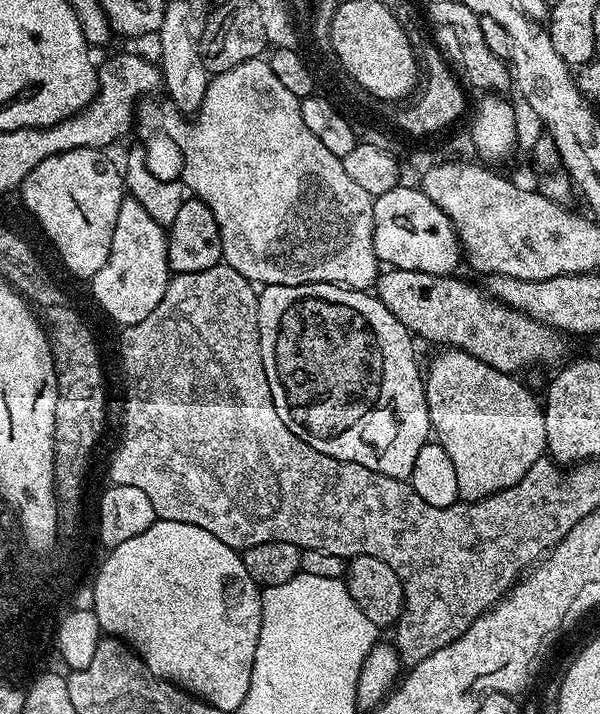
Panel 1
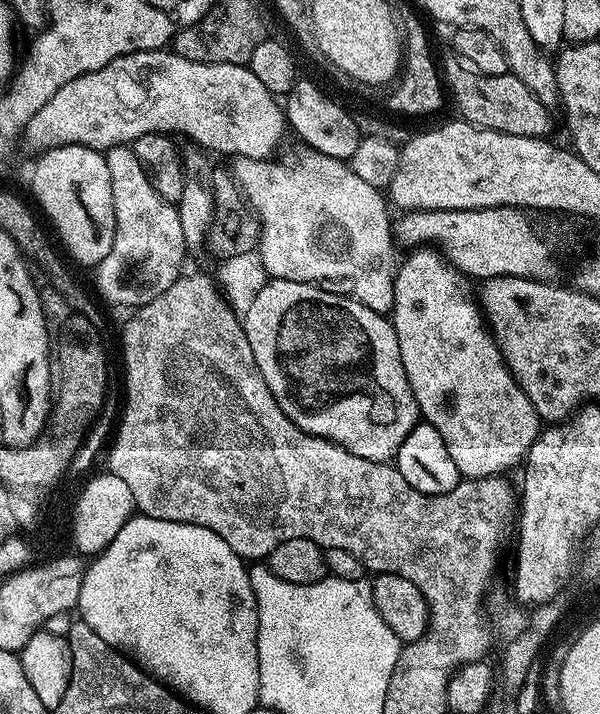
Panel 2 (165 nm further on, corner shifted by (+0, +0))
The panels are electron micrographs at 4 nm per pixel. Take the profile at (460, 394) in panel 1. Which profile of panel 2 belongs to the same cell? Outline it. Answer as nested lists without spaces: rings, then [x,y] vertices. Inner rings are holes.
[[[424,248],[421,250],[412,250],[408,257],[399,261],[396,270],[396,281],[394,282],[394,302],[390,319],[394,326],[394,334],[398,338],[398,354],[402,354],[402,370],[406,370],[406,378],[410,382],[410,390],[416,399],[416,406],[419,415],[430,426],[434,426],[434,430],[438,430],[438,434],[442,434],[442,442],[446,442],[446,450],[450,450],[450,458],[454,458],[454,466],[458,466],[461,477],[469,480],[477,480],[483,476],[498,476],[508,474],[508,471],[517,464],[517,466],[525,463],[530,446],[534,446],[537,436],[542,431],[542,421],[540,415],[534,410],[534,406],[530,402],[530,398],[526,398],[526,394],[518,386],[518,382],[512,377],[512,371],[504,365],[502,354],[496,345],[496,339],[492,337],[492,333],[477,305],[468,301],[466,293],[460,289],[461,273],[457,272],[439,251]]]

